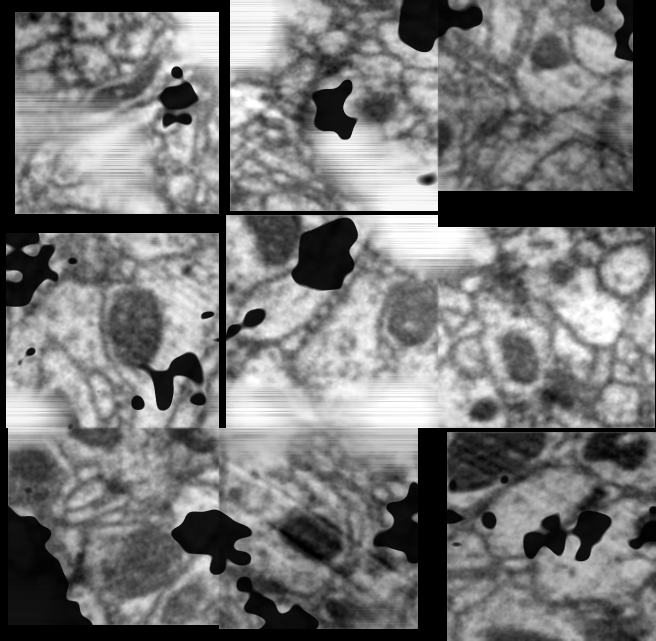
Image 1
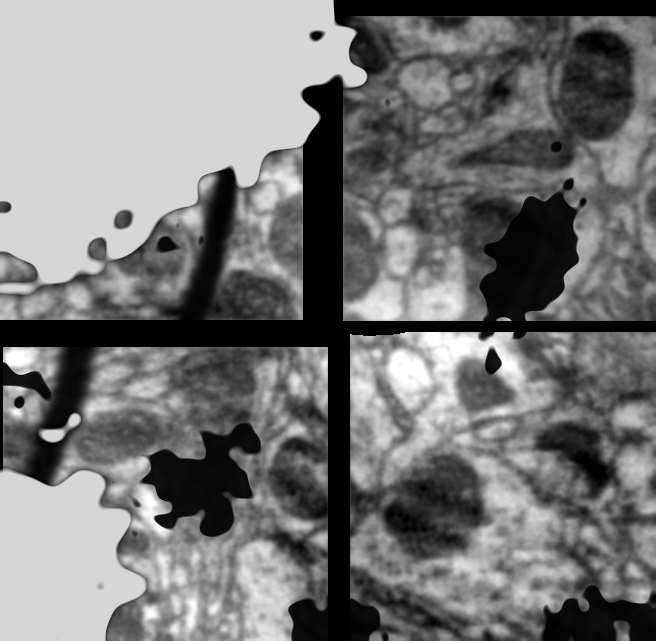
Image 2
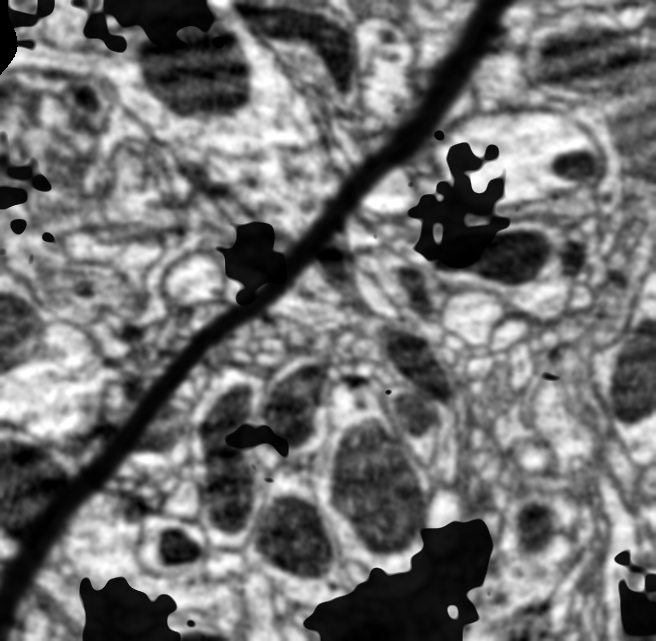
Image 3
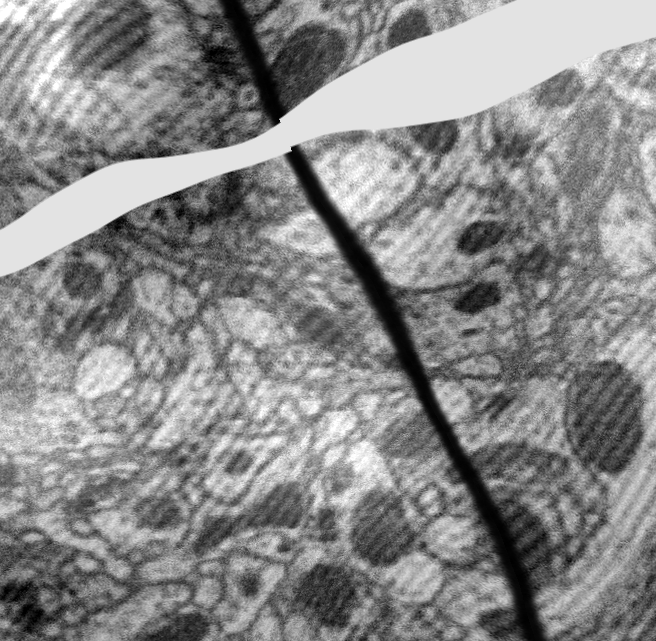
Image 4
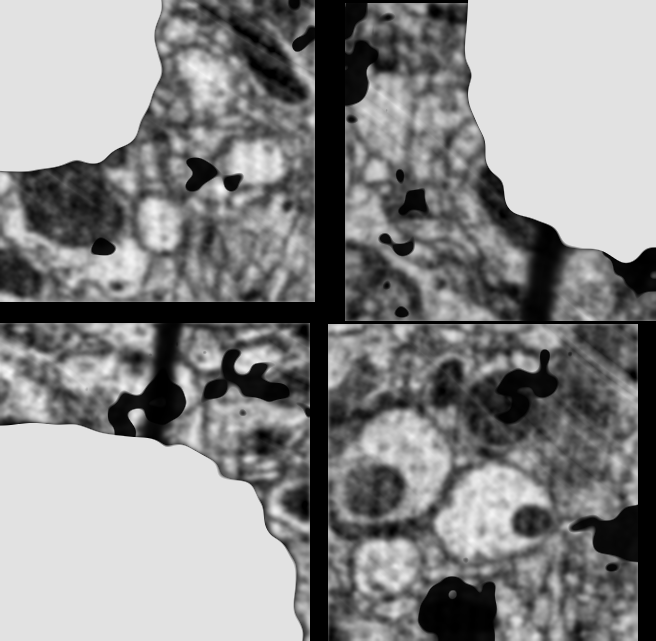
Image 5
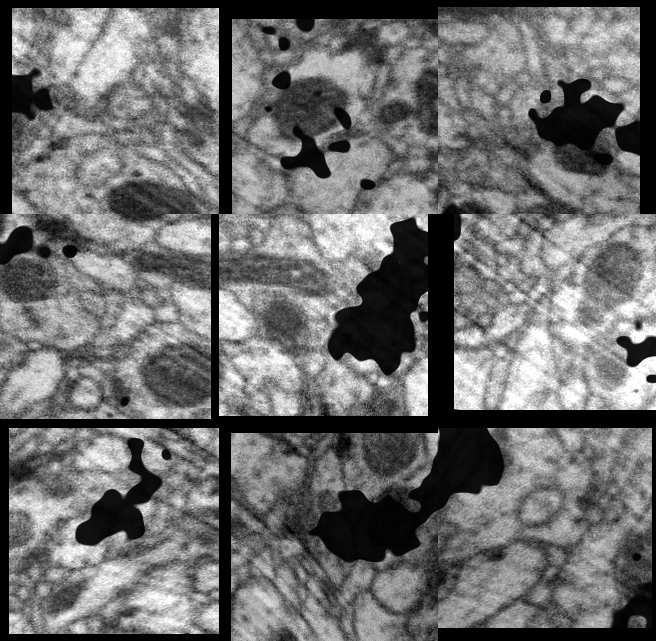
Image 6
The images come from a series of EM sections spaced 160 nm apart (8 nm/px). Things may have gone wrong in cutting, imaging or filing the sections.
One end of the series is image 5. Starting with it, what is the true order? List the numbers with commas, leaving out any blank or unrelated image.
5, 3, 2, 4, 1, 6

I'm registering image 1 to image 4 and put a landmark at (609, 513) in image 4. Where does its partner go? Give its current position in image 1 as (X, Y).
(135, 415)

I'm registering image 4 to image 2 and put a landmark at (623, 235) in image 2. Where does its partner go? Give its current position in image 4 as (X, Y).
(636, 581)

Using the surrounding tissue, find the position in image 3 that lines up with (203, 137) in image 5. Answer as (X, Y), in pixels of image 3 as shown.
(496, 430)

